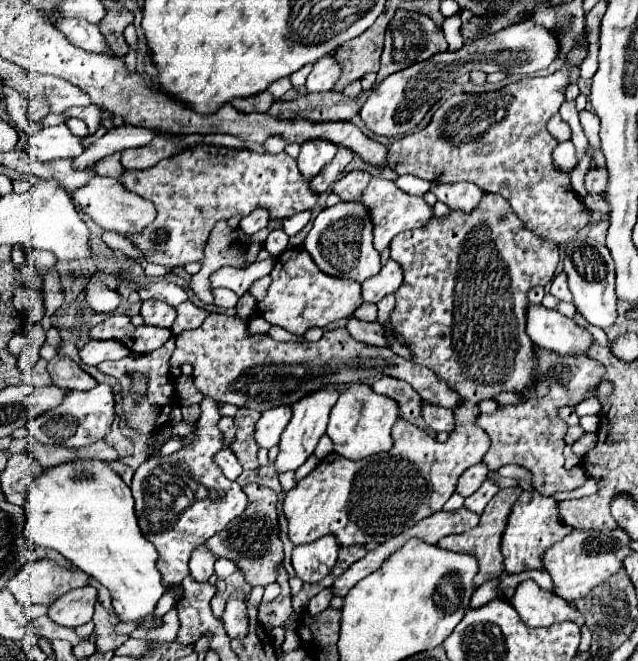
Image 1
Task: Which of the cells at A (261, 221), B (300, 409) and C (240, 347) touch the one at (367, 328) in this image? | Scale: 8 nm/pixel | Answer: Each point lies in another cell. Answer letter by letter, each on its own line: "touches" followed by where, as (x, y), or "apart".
A: apart
B: apart
C: touches (364, 341)

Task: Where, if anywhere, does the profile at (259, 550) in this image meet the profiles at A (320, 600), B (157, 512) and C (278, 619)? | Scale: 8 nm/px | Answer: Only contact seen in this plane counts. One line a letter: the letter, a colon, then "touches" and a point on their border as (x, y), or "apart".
A: apart
B: touches (235, 518)
C: touches (277, 572)

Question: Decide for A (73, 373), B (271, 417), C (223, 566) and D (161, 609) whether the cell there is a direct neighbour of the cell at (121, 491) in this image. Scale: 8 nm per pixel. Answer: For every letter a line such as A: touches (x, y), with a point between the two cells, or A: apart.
A: apart
B: apart
C: apart
D: touches (155, 606)

